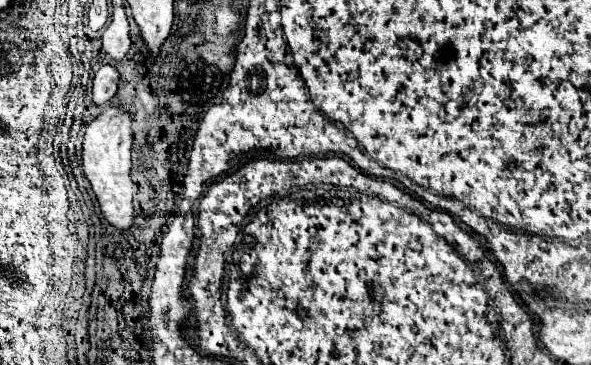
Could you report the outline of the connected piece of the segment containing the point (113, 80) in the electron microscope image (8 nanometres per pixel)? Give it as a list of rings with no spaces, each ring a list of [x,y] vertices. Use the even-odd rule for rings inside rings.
[[[109,64],[101,66],[101,70],[93,78],[93,104],[97,106],[107,104],[117,92],[117,82],[119,82],[117,70]]]

